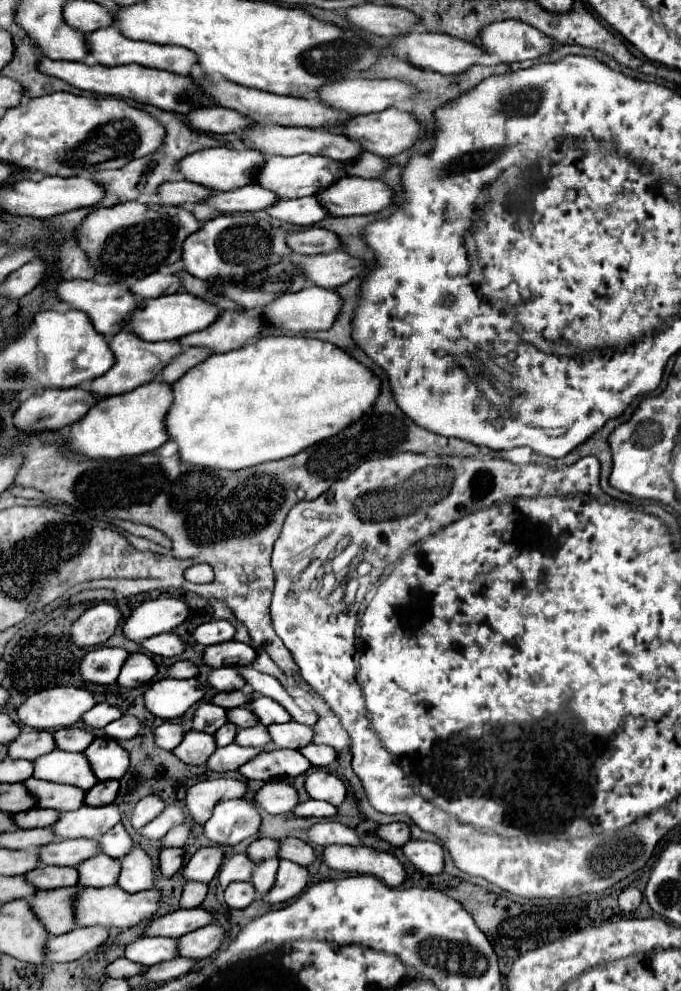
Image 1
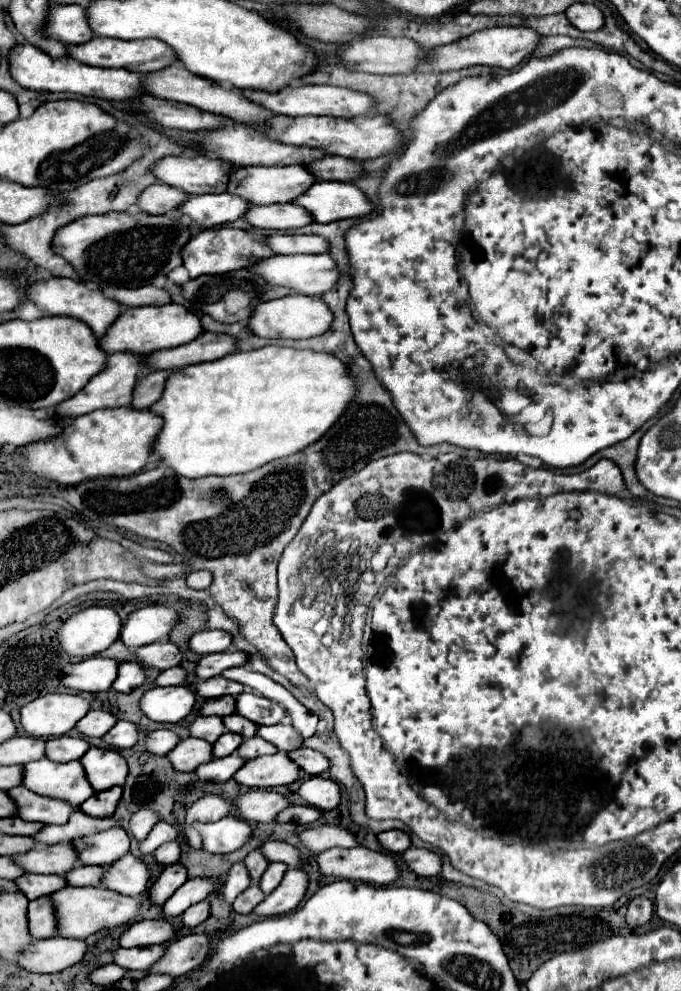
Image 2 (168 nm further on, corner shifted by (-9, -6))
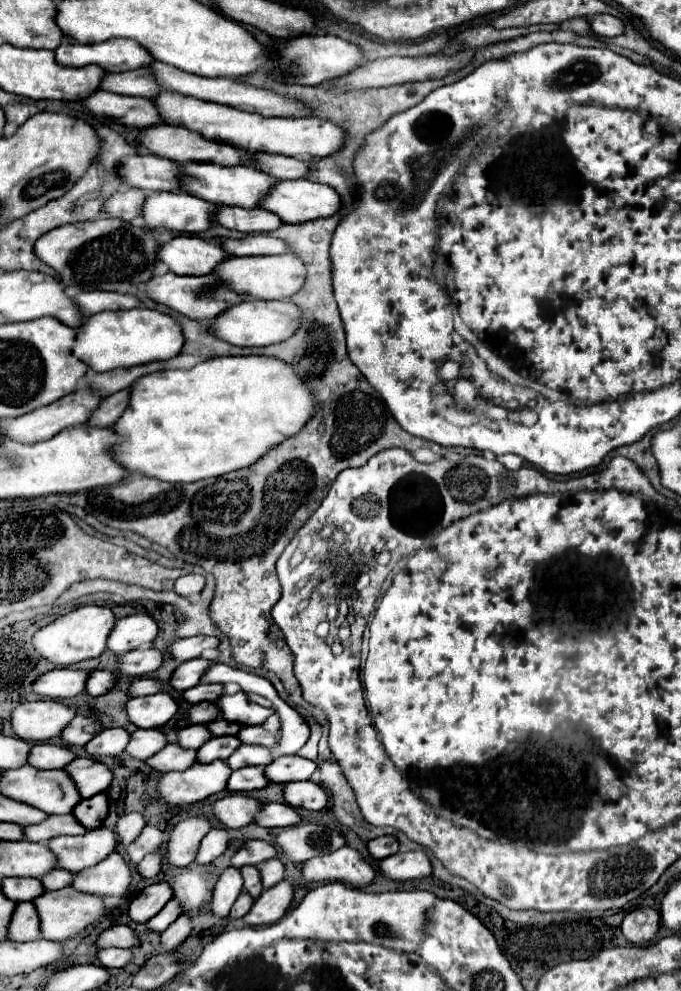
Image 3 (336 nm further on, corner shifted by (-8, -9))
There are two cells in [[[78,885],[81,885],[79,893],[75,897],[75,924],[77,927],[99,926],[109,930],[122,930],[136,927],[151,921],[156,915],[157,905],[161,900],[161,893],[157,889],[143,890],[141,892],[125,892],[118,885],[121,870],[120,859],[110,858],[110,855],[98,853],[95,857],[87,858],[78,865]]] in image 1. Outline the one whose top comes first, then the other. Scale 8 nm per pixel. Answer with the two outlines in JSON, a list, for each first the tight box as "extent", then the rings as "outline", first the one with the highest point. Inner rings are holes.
[{"extent":[77,853,121,888],"outline":[[[98,853],[78,865],[77,870],[78,885],[82,888],[115,886],[119,881],[121,862],[120,859],[110,858],[110,855]]]},{"extent":[75,884,161,930],"outline":[[[118,884],[103,888],[83,887],[75,897],[75,924],[77,927],[99,926],[109,930],[136,927],[153,919],[160,900],[161,893],[157,889],[130,893]]]}]

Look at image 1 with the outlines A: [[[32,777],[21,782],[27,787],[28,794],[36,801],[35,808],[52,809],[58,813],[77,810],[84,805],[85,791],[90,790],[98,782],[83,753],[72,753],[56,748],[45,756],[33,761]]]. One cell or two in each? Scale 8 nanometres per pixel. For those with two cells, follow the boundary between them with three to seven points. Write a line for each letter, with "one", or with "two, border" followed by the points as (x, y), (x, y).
A: two, border (32, 777), (56, 783), (76, 785), (85, 790)

